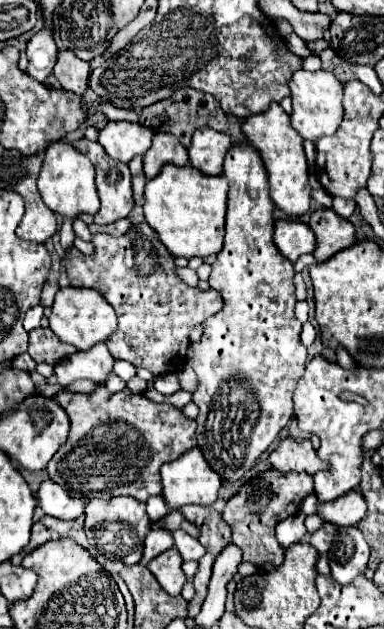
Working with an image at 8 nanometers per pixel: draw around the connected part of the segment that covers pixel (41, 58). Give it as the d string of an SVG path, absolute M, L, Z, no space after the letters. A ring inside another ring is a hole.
M43 25L43 29L39 29L29 39L27 57L27 73L29 73L29 77L43 83L51 75L53 65L57 61L57 45L55 45L53 33L47 29L47 25Z

